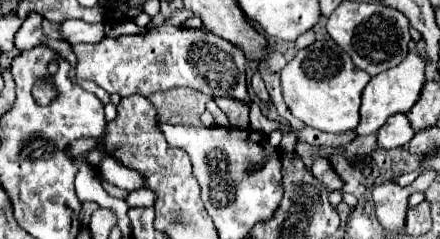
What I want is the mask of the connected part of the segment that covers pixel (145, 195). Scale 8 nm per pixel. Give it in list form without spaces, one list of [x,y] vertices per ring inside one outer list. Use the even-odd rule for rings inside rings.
[[[139,188],[139,190],[133,190],[129,192],[127,196],[127,206],[133,208],[133,206],[153,206],[153,200],[155,200],[155,194],[147,188]]]

